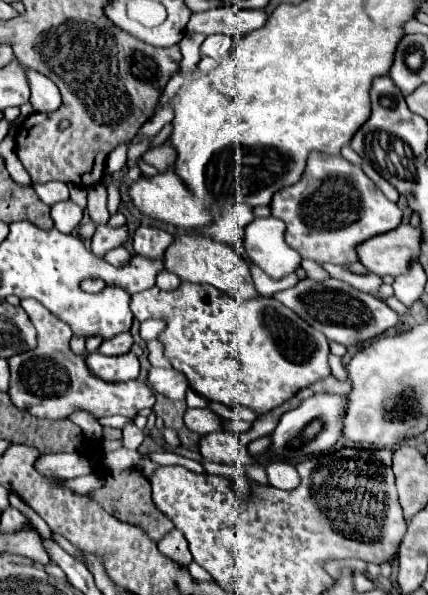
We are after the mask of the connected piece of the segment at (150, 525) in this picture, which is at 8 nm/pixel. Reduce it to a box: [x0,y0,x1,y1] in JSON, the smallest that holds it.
[92,468,174,542]

